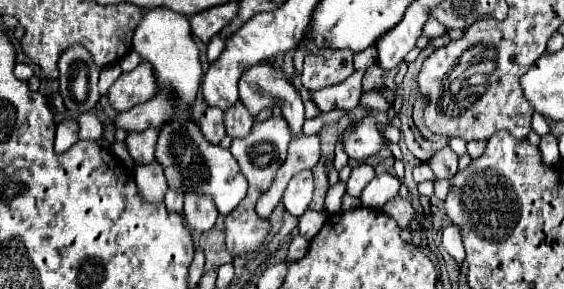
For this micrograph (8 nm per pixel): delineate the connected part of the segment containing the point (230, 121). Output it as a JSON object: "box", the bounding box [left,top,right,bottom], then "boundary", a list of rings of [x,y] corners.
{"box":[225,103,253,139],"boundary":[[[243,103],[233,107],[233,111],[225,113],[225,129],[231,139],[247,137],[247,133],[251,131],[251,125],[253,125],[253,117],[249,115]]]}

